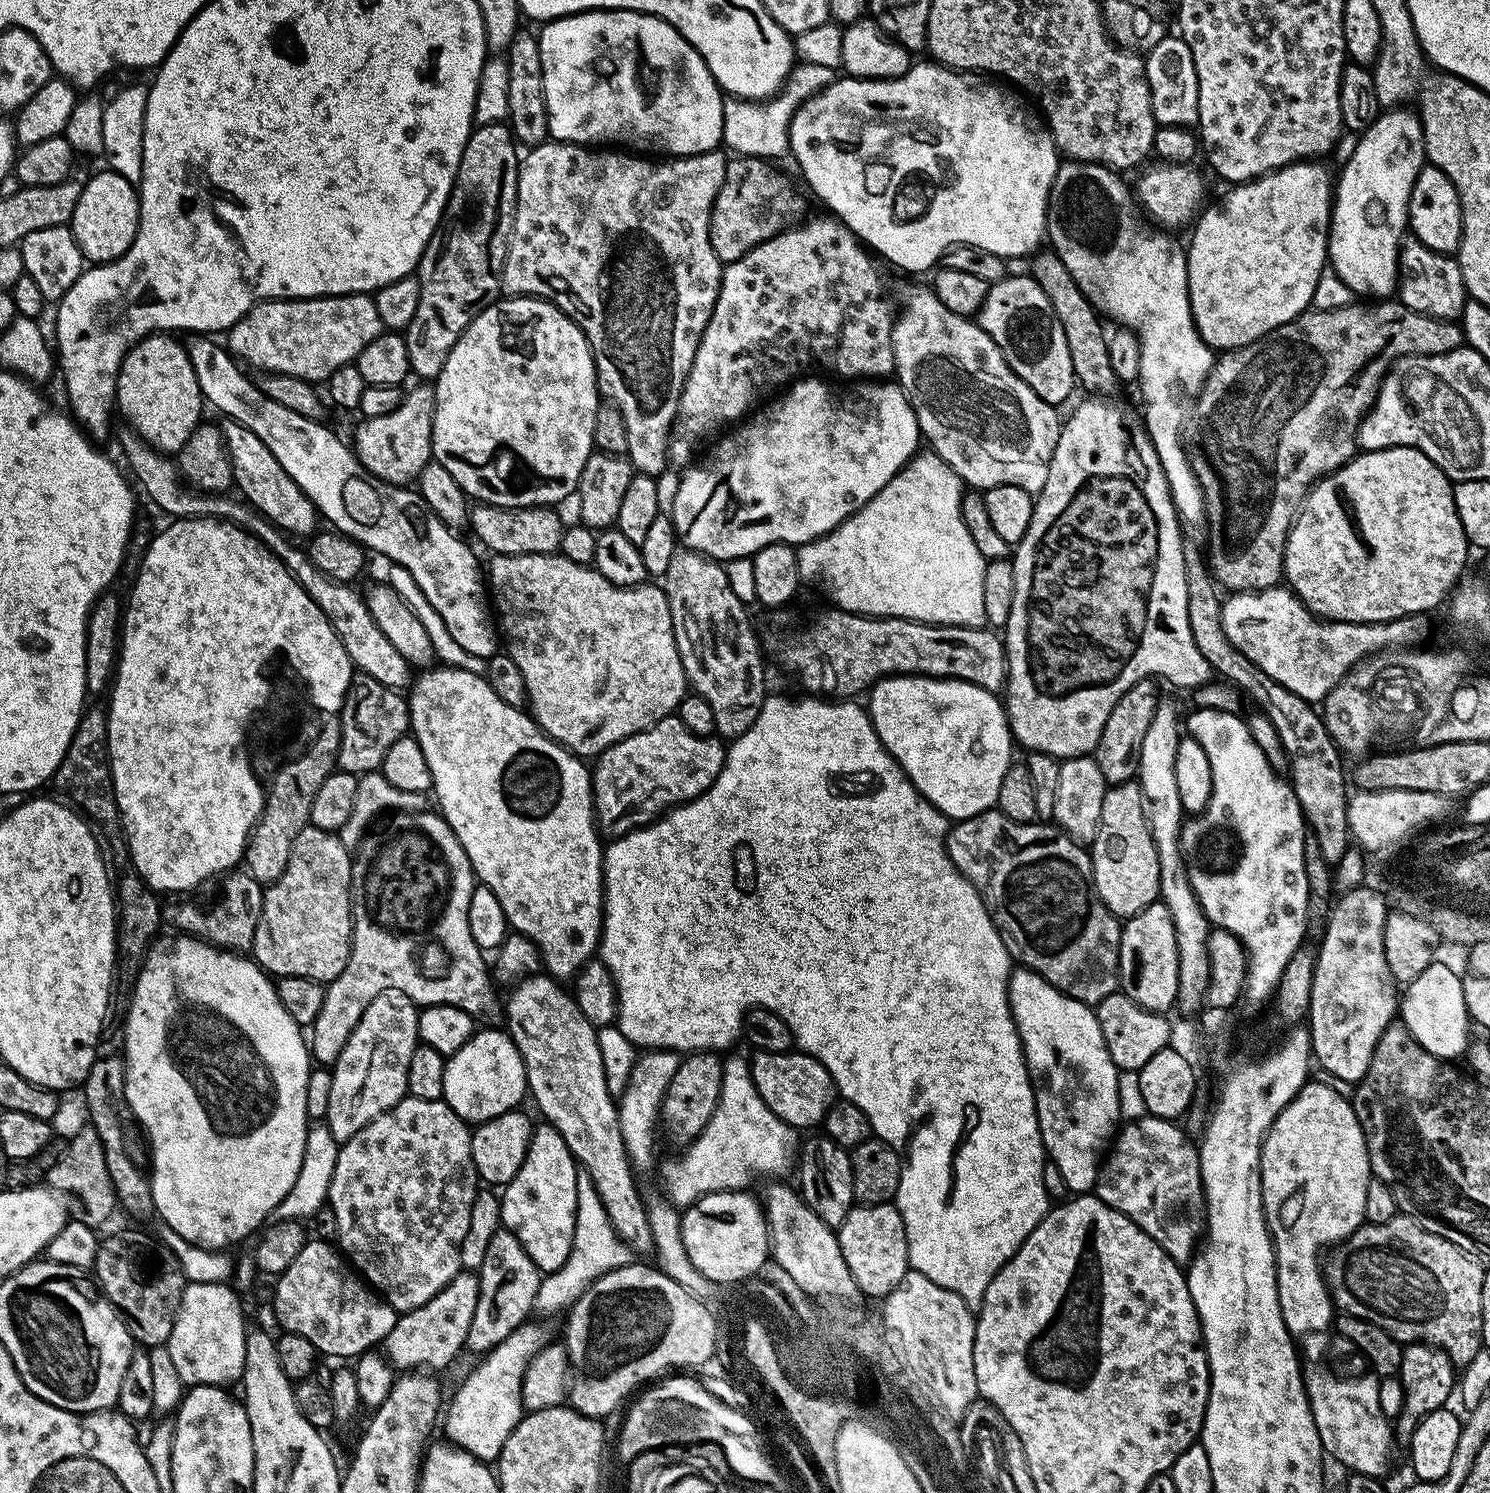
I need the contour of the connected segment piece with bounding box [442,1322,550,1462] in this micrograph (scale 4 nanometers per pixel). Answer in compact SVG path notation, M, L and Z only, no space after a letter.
M532 1323L519 1324L503 1342L490 1349L481 1359L484 1361L461 1382L460 1389L452 1396L452 1401L449 1404L447 1401L446 1411L442 1416L442 1428L444 1424L444 1432L448 1435L445 1437L457 1448L464 1448L472 1456L476 1456L485 1462L499 1461L502 1446L506 1446L506 1438L510 1438L514 1426L518 1426L521 1416L525 1415L522 1382L528 1369L528 1363L550 1343L547 1330L540 1324Z

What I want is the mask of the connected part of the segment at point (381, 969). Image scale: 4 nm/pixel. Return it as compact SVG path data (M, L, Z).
M397 811L389 816L392 817L385 824L377 823L359 841L360 853L355 853L352 862L355 884L350 958L346 970L325 987L324 1005L310 1026L310 1056L320 1066L335 1065L366 1006L387 988L406 994L418 1006L458 1006L477 1021L492 1020L502 1012L502 1000L496 997L498 988L490 975L489 965L488 968L484 965L481 948L470 938L470 894L478 881L466 850L462 850L462 842L458 842L454 830L435 811Z

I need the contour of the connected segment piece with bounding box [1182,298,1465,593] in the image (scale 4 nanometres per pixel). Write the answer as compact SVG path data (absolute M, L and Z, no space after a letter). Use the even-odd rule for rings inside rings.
M1392 298L1373 303L1376 304L1373 308L1363 308L1359 303L1353 302L1338 310L1303 312L1295 320L1278 326L1270 334L1255 340L1253 344L1247 344L1246 347L1235 349L1235 351L1225 351L1221 355L1224 357L1221 360L1219 357L1213 363L1206 382L1200 388L1200 393L1192 401L1192 410L1188 413L1182 429L1182 443L1188 465L1192 467L1192 473L1196 475L1196 481L1204 495L1204 515L1206 529L1208 528L1206 564L1221 589L1232 588L1228 590L1233 593L1261 592L1267 588L1275 588L1281 583L1284 575L1284 547L1288 541L1288 531L1292 528L1292 522L1305 496L1308 495L1308 489L1317 480L1322 480L1330 473L1337 472L1341 466L1357 455L1356 430L1360 427L1361 420L1368 415L1369 408L1375 404L1376 394L1380 391L1380 383L1384 381L1389 368L1403 356L1437 356L1453 352L1455 348L1465 343L1464 330L1459 323L1423 316Z

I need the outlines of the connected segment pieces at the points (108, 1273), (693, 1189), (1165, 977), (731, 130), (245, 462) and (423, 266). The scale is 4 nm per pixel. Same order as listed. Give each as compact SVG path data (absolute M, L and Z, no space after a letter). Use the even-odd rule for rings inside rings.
M112 1232L108 1237L105 1235L98 1246L94 1280L100 1291L124 1319L128 1333L137 1345L145 1349L167 1345L171 1331L174 1329L175 1316L178 1314L179 1303L182 1302L186 1281L178 1258L164 1243L156 1238L151 1240L144 1232Z
M732 1056L723 1061L722 1088L719 1091L718 1104L714 1114L711 1115L707 1124L699 1136L687 1145L686 1150L677 1160L668 1160L664 1165L661 1163L660 1176L664 1179L663 1195L676 1205L677 1209L683 1210L701 1200L711 1192L735 1192L749 1187L751 1180L759 1176L770 1176L768 1178L784 1178L788 1171L793 1171L794 1155L797 1151L800 1137L797 1129L782 1122L758 1094L754 1086L752 1070L749 1061L740 1056Z
M1163 902L1146 906L1146 910L1127 917L1123 921L1120 929L1120 988L1131 1000L1138 1002L1138 1006L1151 1012L1168 1014L1176 1008L1178 942L1174 938L1174 922L1170 918L1170 910Z
M800 62L789 72L783 88L767 100L725 99L723 147L736 156L758 156L772 162L776 162L779 156L787 157L790 152L788 127L792 115L810 97L817 96L823 88L829 88L837 78L837 69Z
M225 419L223 423L224 444L228 447L228 457L232 463L232 479L235 487L240 487L239 495L281 532L293 537L311 537L318 528L318 513L310 498L279 465L278 459L274 458L274 454L267 449L266 443L258 438L258 434L231 419Z
M507 123L481 124L468 137L456 171L456 180L452 184L452 192L448 196L448 204L444 208L444 217L440 219L436 233L420 256L418 311L414 313L414 322L410 322L410 326L403 333L412 367L411 375L420 376L416 378L421 381L435 381L442 366L446 366L446 358L450 358L450 350L454 350L458 338L468 329L472 319L501 299L500 271L504 268L508 240L512 237L519 169L518 148Z

